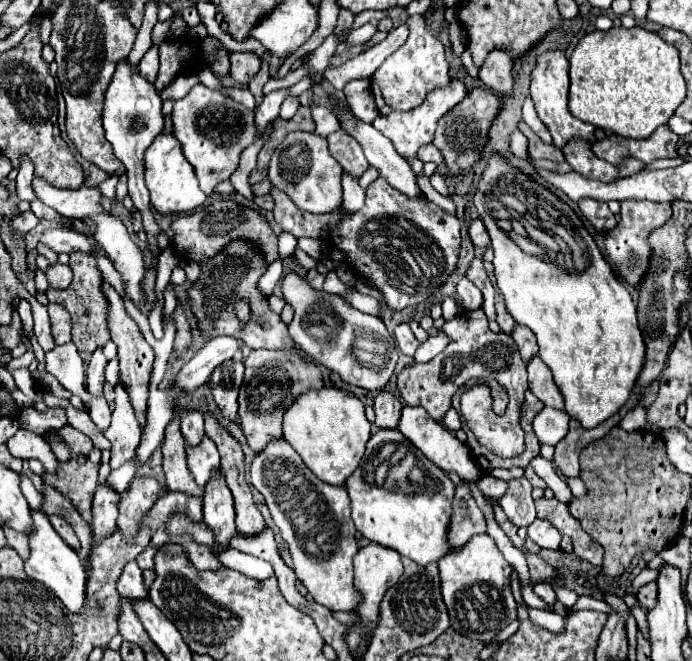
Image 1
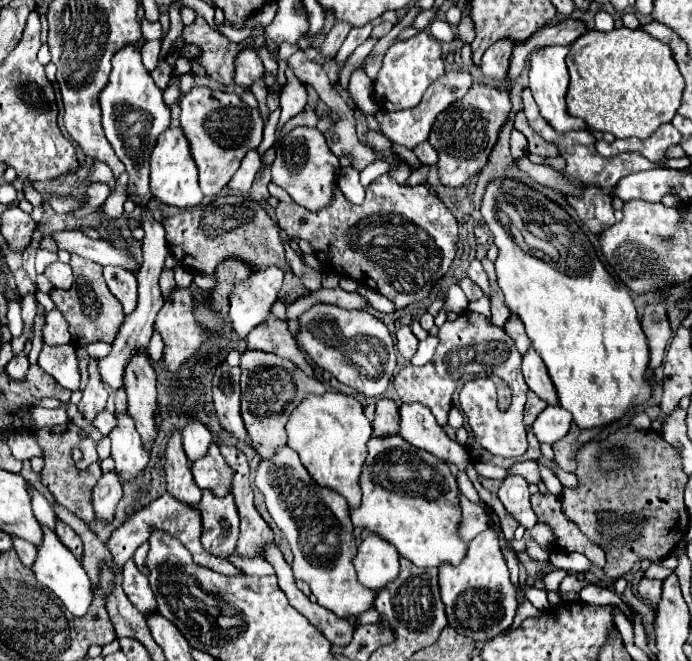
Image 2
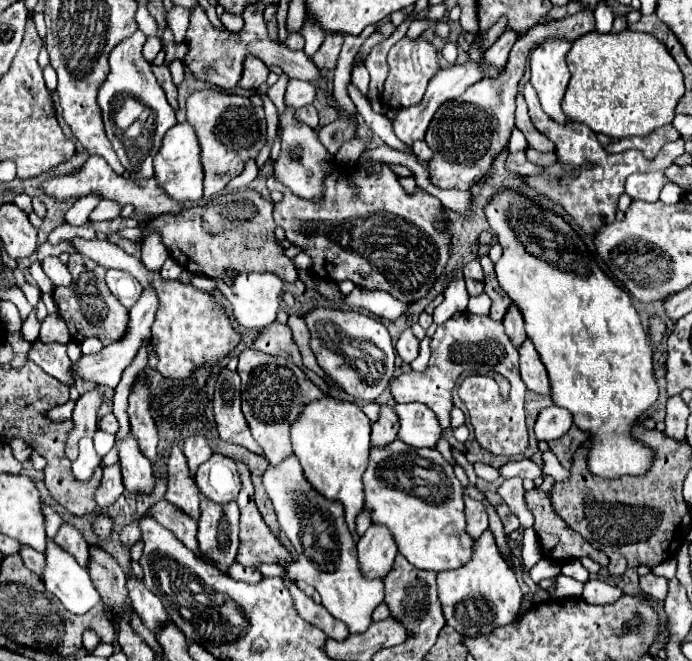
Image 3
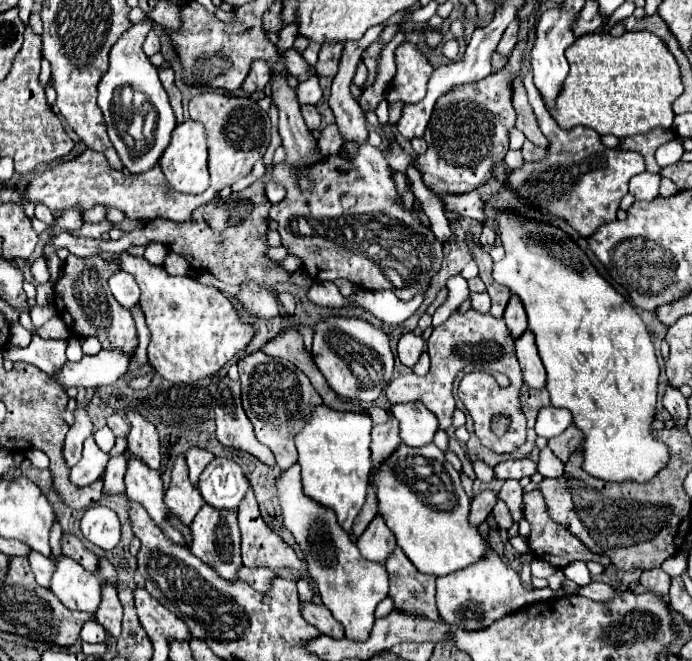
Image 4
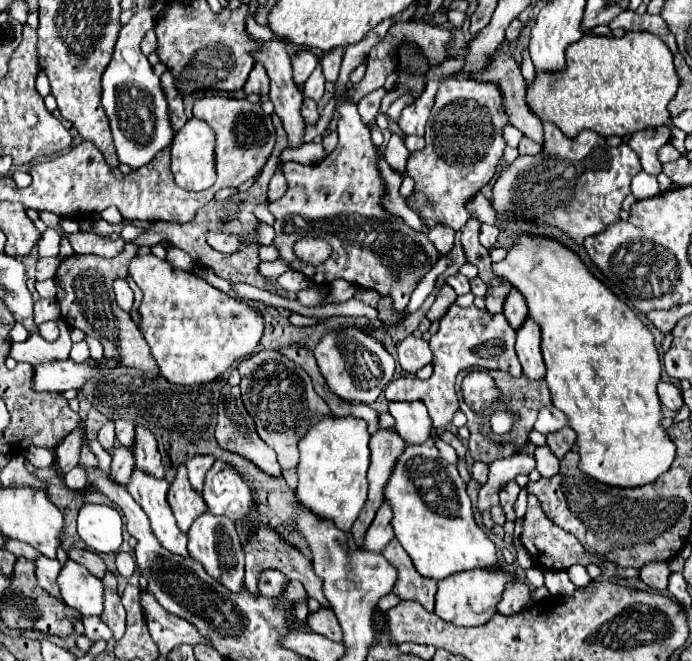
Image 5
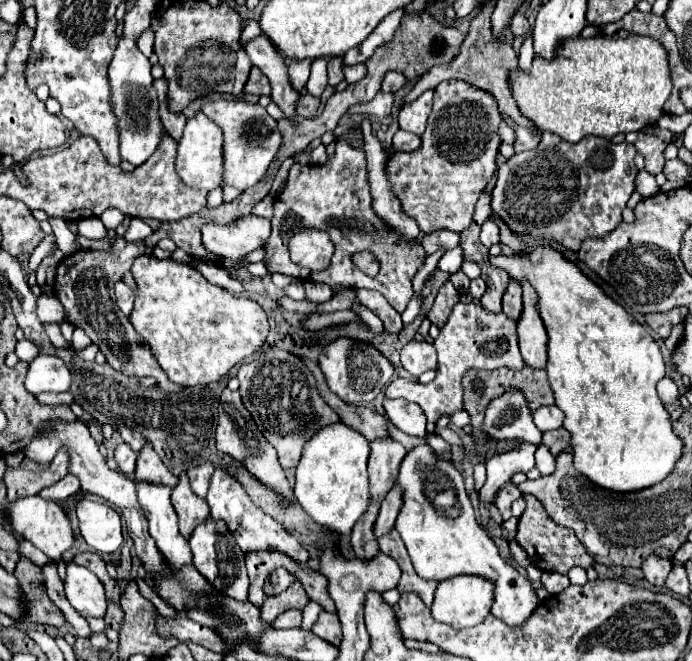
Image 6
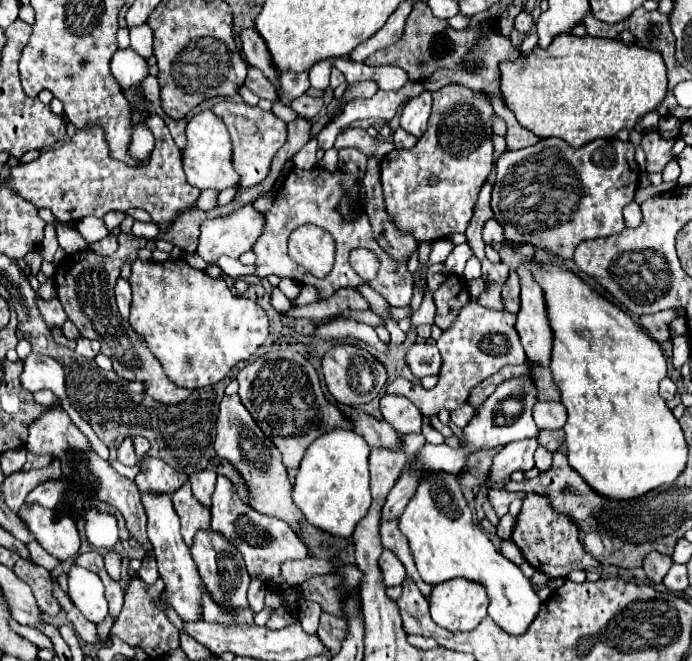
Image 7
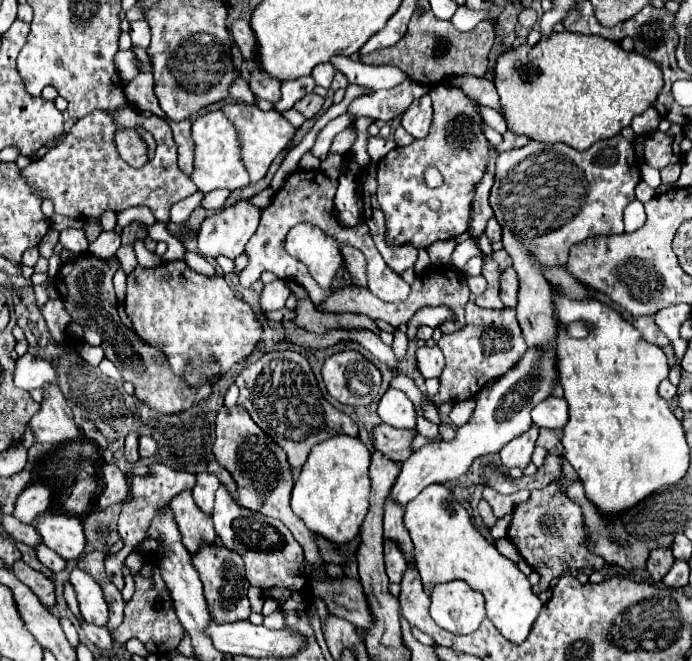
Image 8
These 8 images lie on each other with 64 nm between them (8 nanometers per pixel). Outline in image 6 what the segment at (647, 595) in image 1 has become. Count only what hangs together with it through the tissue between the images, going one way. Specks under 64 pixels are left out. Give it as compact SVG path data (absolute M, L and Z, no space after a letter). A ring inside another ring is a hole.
M648 556L648 560L644 560L644 564L642 564L644 578L658 588L664 586L664 580L670 574L670 570L672 570L672 562L668 558L660 558L660 556Z

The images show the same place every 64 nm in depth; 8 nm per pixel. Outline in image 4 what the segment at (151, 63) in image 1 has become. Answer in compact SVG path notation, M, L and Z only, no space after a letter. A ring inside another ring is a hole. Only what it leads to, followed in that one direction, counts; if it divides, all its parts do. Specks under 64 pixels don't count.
M152 30L152 32L146 36L146 42L144 42L144 54L146 54L146 56L152 56L152 54L156 54L156 52L160 52L160 38L158 38L156 32Z

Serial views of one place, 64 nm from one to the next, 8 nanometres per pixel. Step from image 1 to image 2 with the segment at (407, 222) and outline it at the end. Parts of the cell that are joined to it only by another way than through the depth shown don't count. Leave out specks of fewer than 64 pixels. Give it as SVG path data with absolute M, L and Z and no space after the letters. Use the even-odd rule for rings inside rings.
M384 174L366 186L366 198L360 206L350 204L336 186L332 204L320 212L308 212L304 206L298 206L274 182L268 184L268 192L280 200L276 220L290 238L308 240L324 266L392 298L396 308L424 300L454 260L458 240L456 218L424 184L400 188L400 184Z

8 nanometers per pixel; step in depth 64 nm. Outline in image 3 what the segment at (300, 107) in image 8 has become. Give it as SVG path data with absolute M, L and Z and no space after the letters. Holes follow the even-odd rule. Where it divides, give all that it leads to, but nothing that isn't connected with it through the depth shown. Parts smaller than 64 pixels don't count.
M314 106L298 108L296 116L298 116L298 120L302 120L304 124L308 124L310 128L314 128L314 130L318 128L318 112L316 112L316 108L314 108Z

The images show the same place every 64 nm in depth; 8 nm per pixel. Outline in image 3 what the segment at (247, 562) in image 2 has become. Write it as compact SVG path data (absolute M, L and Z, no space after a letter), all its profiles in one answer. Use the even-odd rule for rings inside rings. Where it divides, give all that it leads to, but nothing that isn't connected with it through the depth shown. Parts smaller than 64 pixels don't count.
M296 456L286 458L278 466L270 466L262 478L268 498L274 504L282 532L296 548L296 562L284 570L276 564L256 567L265 577L288 577L294 582L304 580L316 588L322 606L348 626L350 634L362 634L372 624L374 608L384 600L384 582L366 580L358 566L356 544L344 522L344 512L338 502L320 496L304 478L302 466Z

